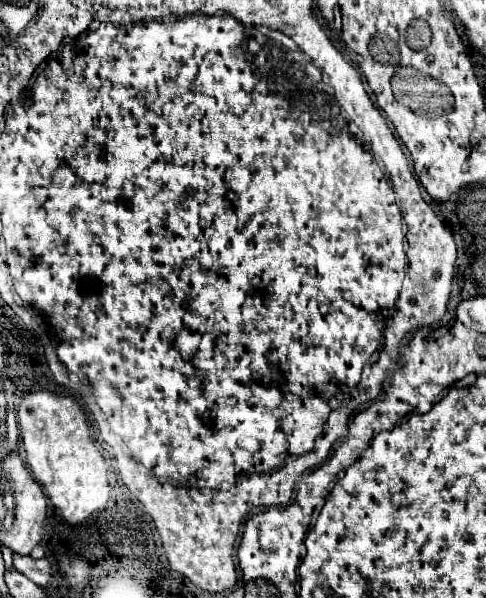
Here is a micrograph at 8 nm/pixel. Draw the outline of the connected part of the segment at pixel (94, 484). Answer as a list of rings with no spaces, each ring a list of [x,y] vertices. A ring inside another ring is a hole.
[[[51,391],[27,393],[17,409],[17,419],[27,465],[61,517],[75,525],[95,511],[105,509],[111,497],[107,465],[101,451],[91,441],[87,417],[77,401]]]

